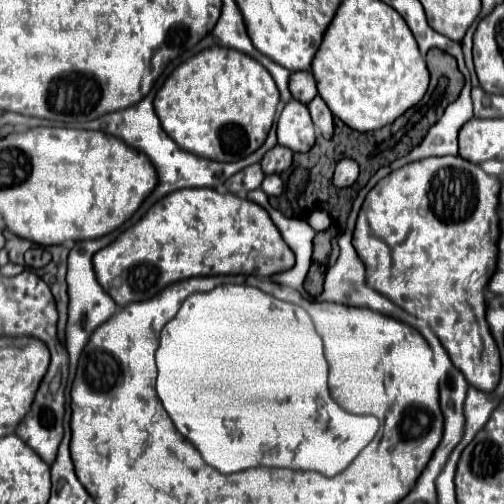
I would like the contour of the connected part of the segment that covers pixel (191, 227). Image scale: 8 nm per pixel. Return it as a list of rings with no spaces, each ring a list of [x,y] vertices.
[[[185,188],[171,192],[157,202],[135,226],[125,230],[113,244],[93,256],[93,266],[99,284],[115,302],[139,302],[153,298],[157,292],[173,282],[193,276],[219,276],[219,274],[253,274],[273,276],[295,266],[295,254],[283,242],[277,226],[269,214],[251,200],[241,200],[235,194],[219,194],[213,188]]]

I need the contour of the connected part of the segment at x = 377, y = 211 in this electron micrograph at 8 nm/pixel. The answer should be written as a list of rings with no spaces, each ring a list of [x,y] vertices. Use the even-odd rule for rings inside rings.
[[[461,156],[423,158],[393,170],[373,186],[363,202],[353,234],[353,246],[367,268],[367,284],[409,314],[427,320],[453,364],[465,374],[471,386],[483,392],[493,392],[501,378],[501,354],[485,318],[485,288],[497,268],[497,244],[501,236],[499,190],[501,182],[497,176],[483,172],[479,164],[467,162]],[[479,284],[481,298],[469,296],[469,290]]]

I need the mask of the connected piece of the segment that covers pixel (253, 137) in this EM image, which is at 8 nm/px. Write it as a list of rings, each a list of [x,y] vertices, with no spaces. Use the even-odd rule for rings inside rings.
[[[213,46],[177,66],[155,96],[155,112],[163,130],[187,152],[237,162],[253,154],[267,138],[279,104],[279,90],[271,74],[251,56]]]

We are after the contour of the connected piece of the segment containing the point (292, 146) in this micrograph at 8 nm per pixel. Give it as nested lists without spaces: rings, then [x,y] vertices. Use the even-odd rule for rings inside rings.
[[[297,100],[285,104],[277,120],[277,138],[281,146],[287,146],[293,152],[311,150],[317,140],[317,132],[305,104]]]

